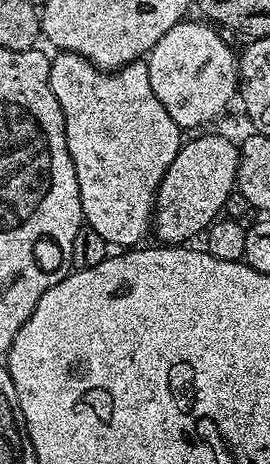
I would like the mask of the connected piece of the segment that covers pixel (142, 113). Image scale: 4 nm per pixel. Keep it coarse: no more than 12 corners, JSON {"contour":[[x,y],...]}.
{"contour":[[51,58],[87,225],[152,229],[182,130],[147,60]]}

